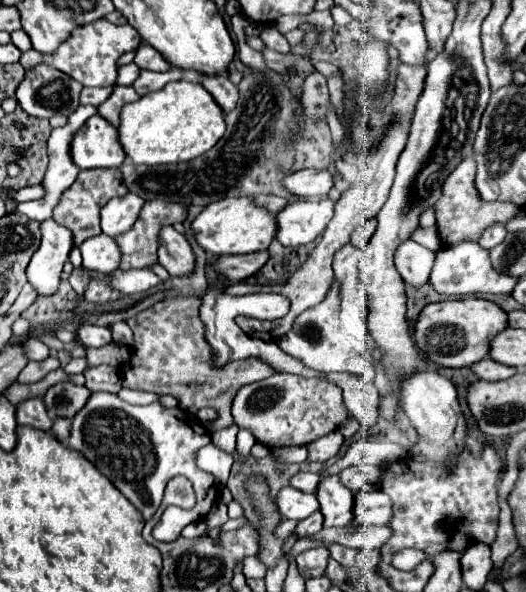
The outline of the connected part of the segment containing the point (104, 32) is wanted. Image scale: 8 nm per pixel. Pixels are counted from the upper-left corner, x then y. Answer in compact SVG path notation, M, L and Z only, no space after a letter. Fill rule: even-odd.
M103 18L99 22L91 22L87 26L77 26L75 30L71 30L69 38L59 44L55 54L39 54L37 50L31 48L21 54L19 62L21 62L21 66L25 66L25 70L35 68L37 64L53 66L53 68L69 74L83 86L115 86L117 60L121 58L121 54L139 48L139 44L141 44L141 36L139 36L139 32L135 32L133 26L129 26L129 24L117 26Z

